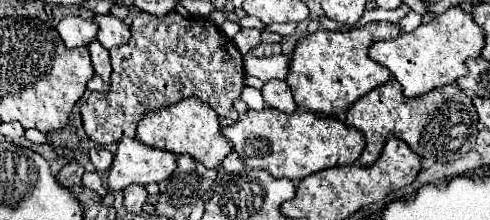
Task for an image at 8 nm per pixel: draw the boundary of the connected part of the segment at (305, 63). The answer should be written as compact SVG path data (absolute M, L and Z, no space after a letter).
M377 21L347 31L317 31L303 35L291 55L291 69L287 75L287 83L293 91L297 107L343 119L351 103L389 81L389 69L373 61L367 53L371 43L379 39L395 39L399 33L401 29L397 23Z

